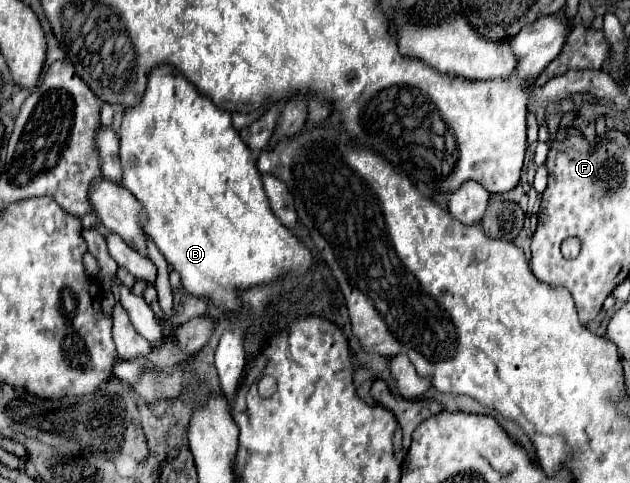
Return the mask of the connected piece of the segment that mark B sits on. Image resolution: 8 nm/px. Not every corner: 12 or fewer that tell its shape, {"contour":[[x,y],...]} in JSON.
{"contour":[[169,64],[119,130],[121,186],[193,296],[311,266],[251,150]]}

